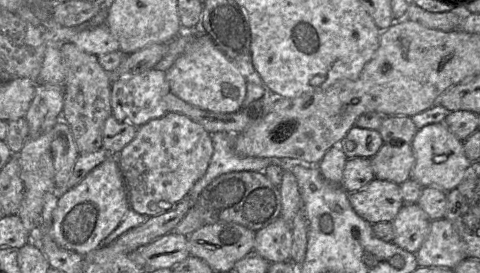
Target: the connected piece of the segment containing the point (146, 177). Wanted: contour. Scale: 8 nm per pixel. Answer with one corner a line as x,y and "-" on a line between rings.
175,112
150,120
138,127
134,139
117,155
117,161
128,187
130,208
149,217
163,214
183,200
194,184
204,176
214,153
212,135
199,123

